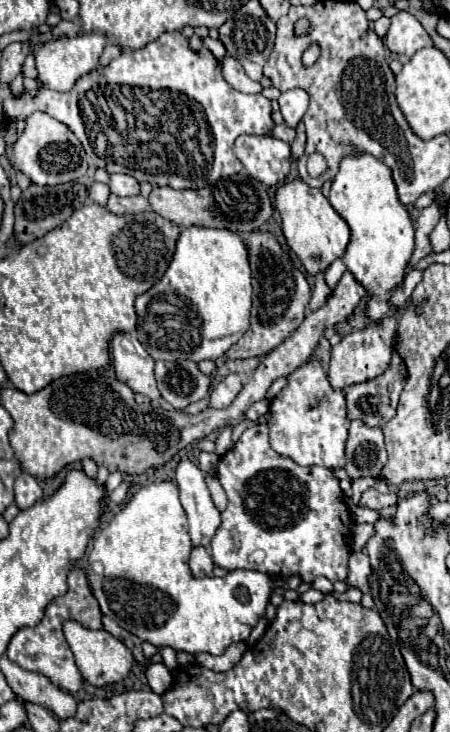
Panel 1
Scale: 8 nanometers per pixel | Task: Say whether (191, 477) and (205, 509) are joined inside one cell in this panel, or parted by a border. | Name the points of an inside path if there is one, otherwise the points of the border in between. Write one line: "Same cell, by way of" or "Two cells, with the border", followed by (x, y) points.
Same cell, by way of (198, 490)

